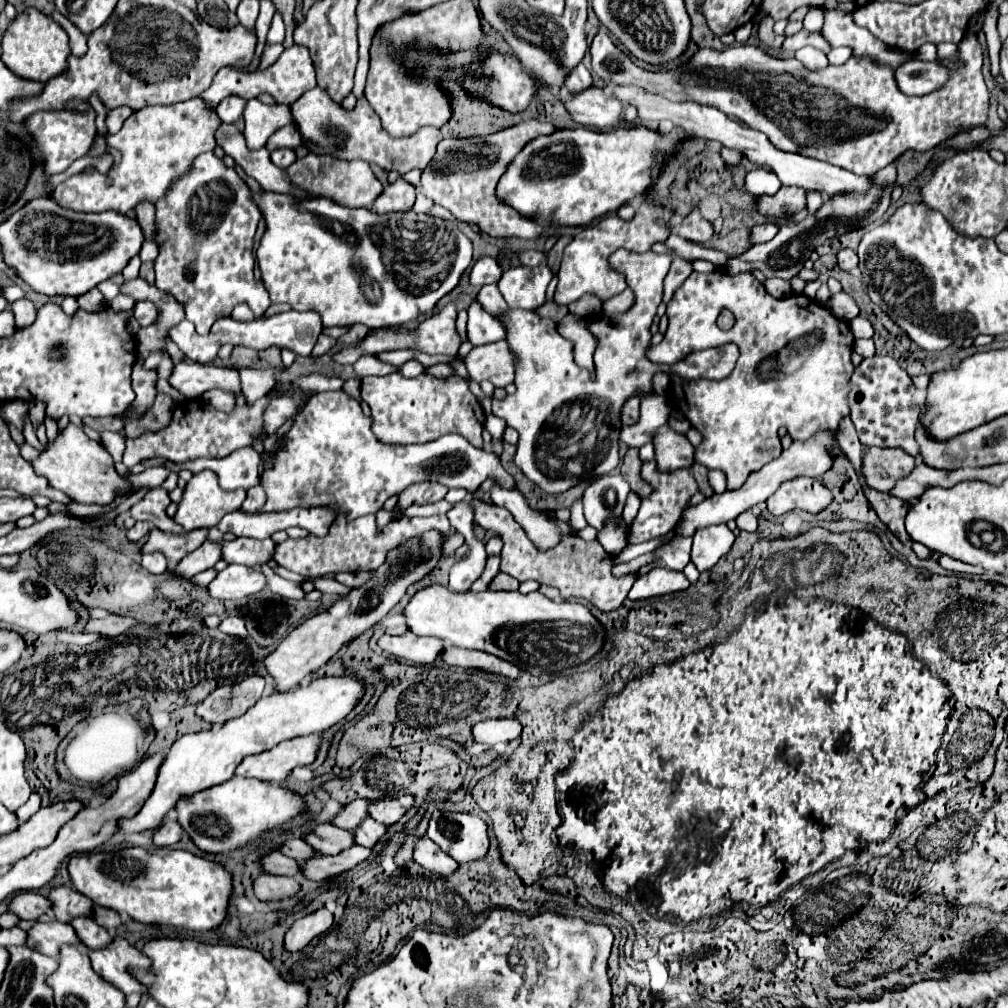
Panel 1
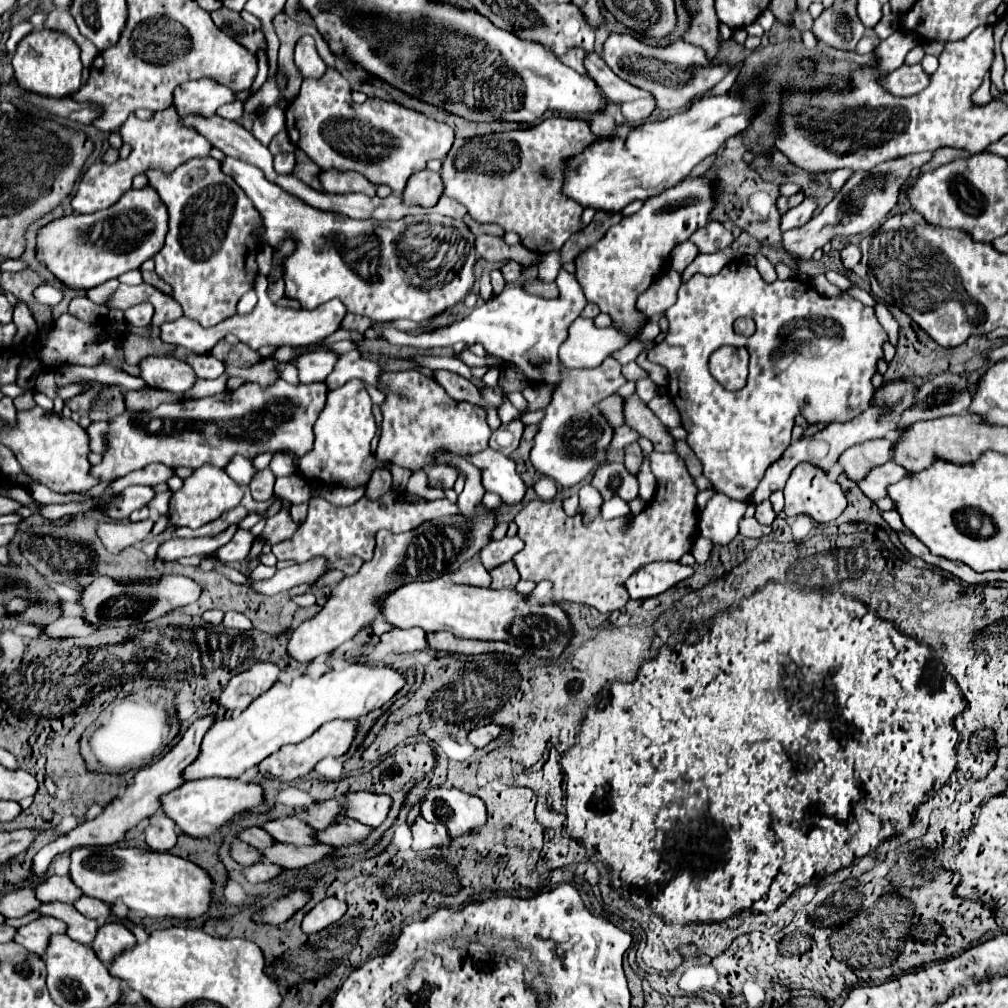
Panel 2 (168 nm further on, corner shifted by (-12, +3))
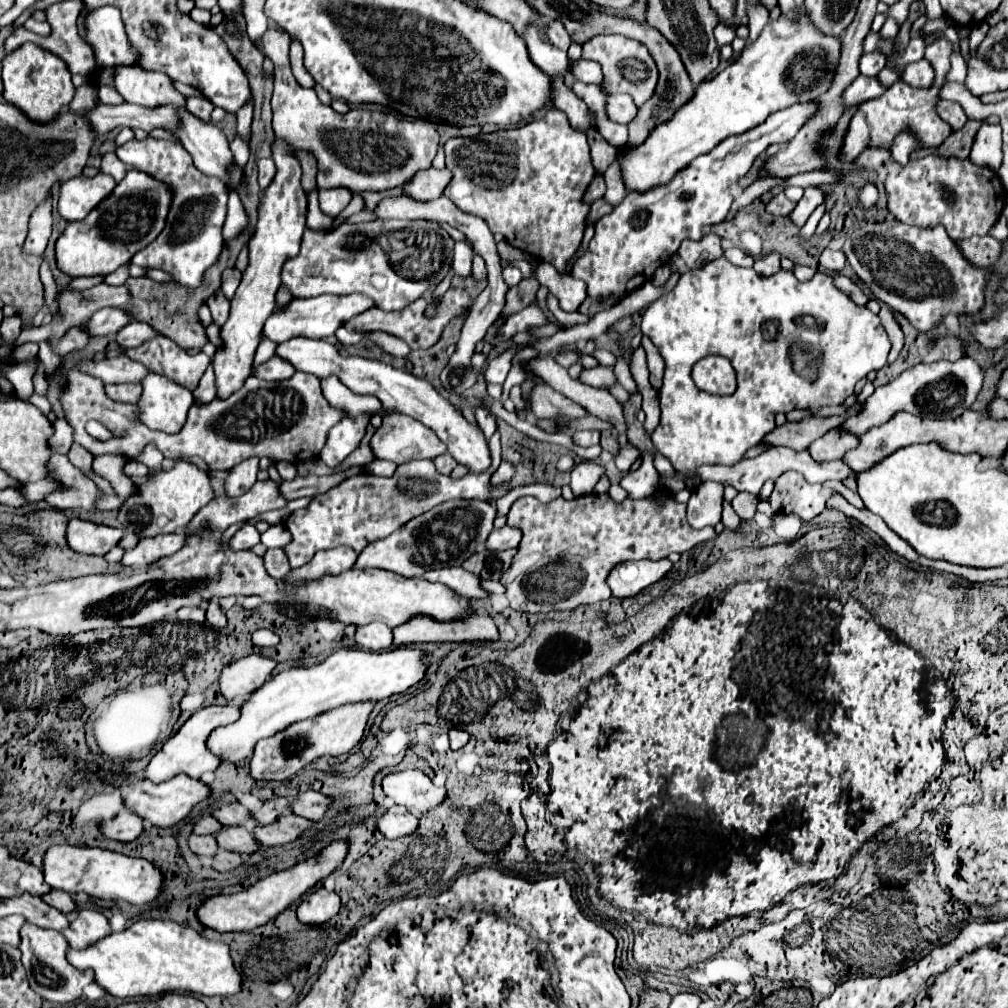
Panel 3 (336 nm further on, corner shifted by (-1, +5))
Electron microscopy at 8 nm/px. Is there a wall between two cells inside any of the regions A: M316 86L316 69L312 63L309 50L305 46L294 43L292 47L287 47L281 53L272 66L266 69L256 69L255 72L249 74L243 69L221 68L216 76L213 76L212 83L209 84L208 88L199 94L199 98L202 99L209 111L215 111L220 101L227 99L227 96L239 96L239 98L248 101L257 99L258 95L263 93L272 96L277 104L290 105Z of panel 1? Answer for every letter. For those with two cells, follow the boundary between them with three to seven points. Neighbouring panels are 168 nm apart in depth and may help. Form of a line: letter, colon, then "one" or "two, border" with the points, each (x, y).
A: one

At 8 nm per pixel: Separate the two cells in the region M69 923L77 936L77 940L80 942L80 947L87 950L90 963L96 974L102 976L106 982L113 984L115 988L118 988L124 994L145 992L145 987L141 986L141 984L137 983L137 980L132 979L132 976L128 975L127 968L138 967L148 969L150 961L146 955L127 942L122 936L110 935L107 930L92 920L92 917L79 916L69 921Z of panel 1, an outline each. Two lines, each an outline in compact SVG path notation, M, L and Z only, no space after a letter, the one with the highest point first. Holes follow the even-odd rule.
M79 916L69 923L80 942L80 947L86 950L105 948L105 945L110 944L113 940L114 936L100 927L98 923L92 920L92 917Z
M115 935L112 942L105 945L105 948L87 950L87 954L94 972L122 993L145 992L145 987L128 975L127 968L148 969L149 958L122 936Z

